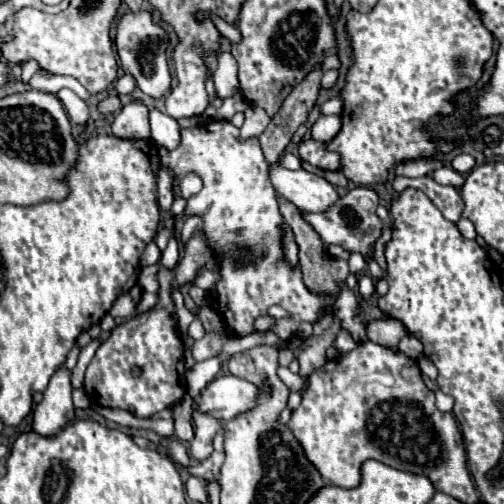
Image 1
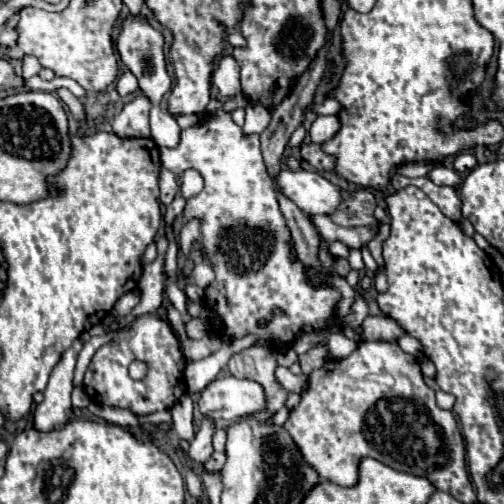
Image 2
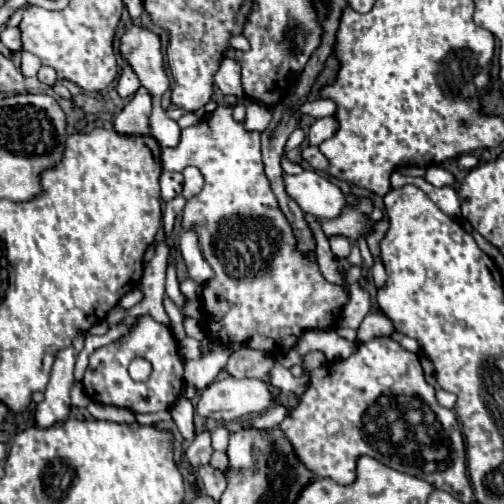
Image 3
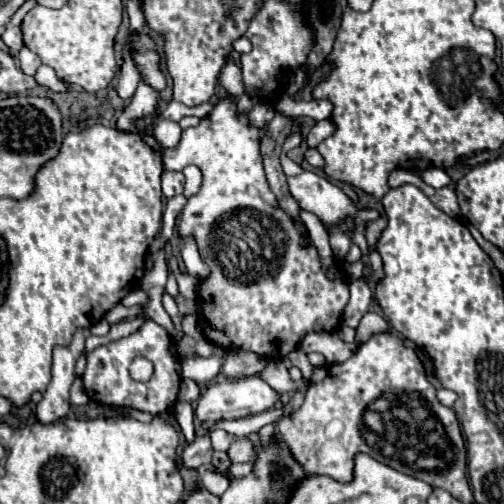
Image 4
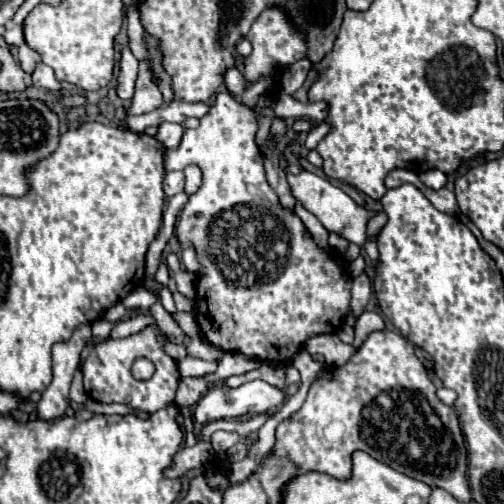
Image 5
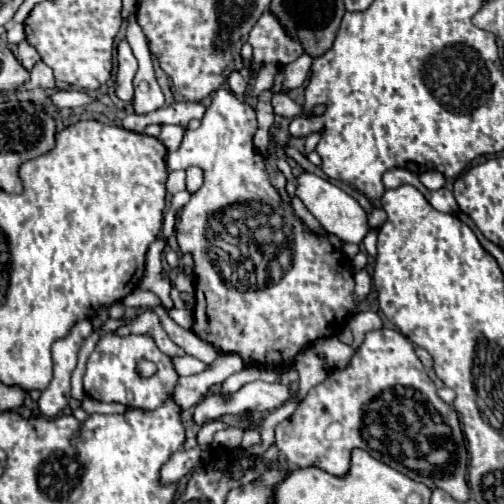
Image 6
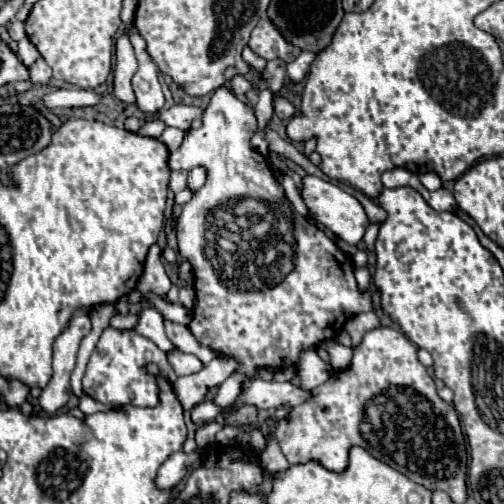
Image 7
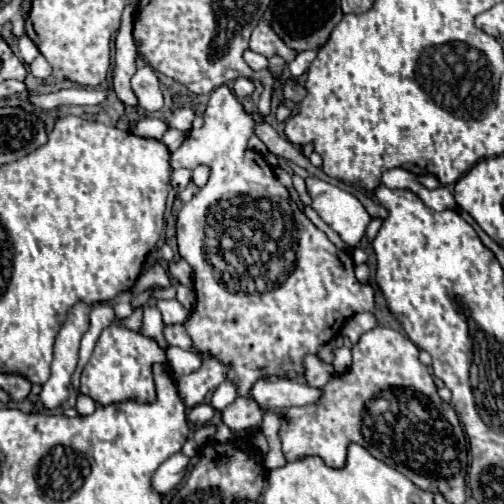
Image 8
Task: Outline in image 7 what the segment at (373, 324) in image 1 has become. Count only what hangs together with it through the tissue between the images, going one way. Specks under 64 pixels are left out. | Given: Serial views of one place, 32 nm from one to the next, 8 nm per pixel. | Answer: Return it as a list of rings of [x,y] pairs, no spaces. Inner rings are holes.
[[[364,312],[364,314],[356,314],[356,316],[352,316],[352,318],[346,322],[344,330],[350,334],[350,338],[352,338],[352,346],[356,346],[368,330],[378,328],[378,326],[380,326],[378,316],[376,316],[374,312]]]

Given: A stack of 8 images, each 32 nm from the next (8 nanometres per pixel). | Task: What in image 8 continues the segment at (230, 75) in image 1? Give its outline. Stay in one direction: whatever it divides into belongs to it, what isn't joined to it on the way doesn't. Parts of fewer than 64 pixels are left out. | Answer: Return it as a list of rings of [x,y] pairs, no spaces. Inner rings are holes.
[[[238,78],[238,80],[234,82],[234,94],[236,94],[240,100],[250,98],[252,92],[254,92],[254,88],[256,88],[254,82],[248,80],[248,78]]]

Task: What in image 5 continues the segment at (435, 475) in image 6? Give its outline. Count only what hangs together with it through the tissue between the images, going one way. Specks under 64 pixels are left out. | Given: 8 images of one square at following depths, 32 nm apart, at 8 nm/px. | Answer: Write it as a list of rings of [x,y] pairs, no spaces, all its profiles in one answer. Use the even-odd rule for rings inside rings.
[[[392,330],[372,332],[344,366],[326,368],[324,376],[320,376],[320,380],[310,386],[302,408],[278,424],[274,448],[284,450],[288,460],[294,462],[300,470],[318,470],[338,480],[350,476],[352,452],[364,450],[372,458],[428,484],[430,488],[442,488],[460,502],[470,500],[470,486],[466,480],[468,462],[458,416],[452,406],[446,406],[436,396],[436,386],[414,354],[414,346],[402,338],[402,334]]]

